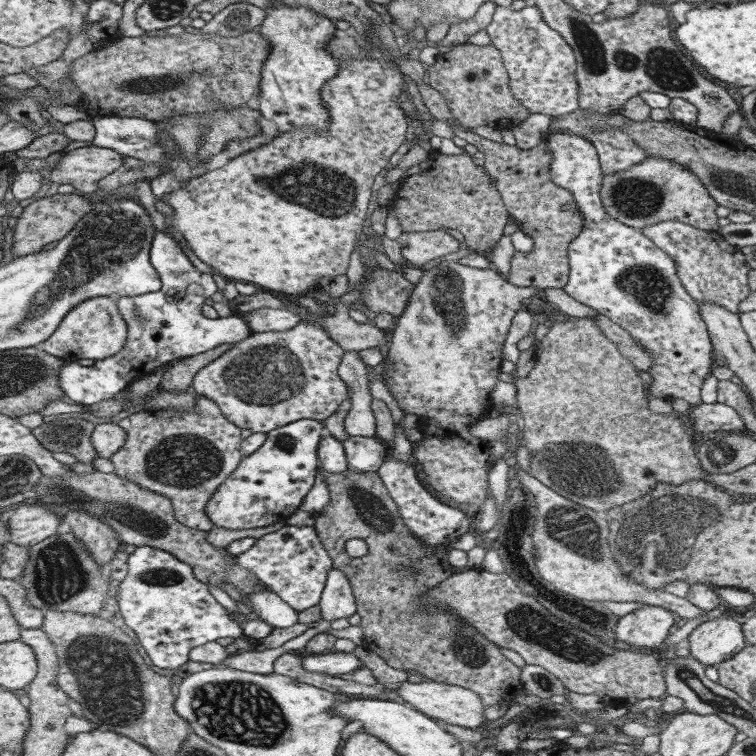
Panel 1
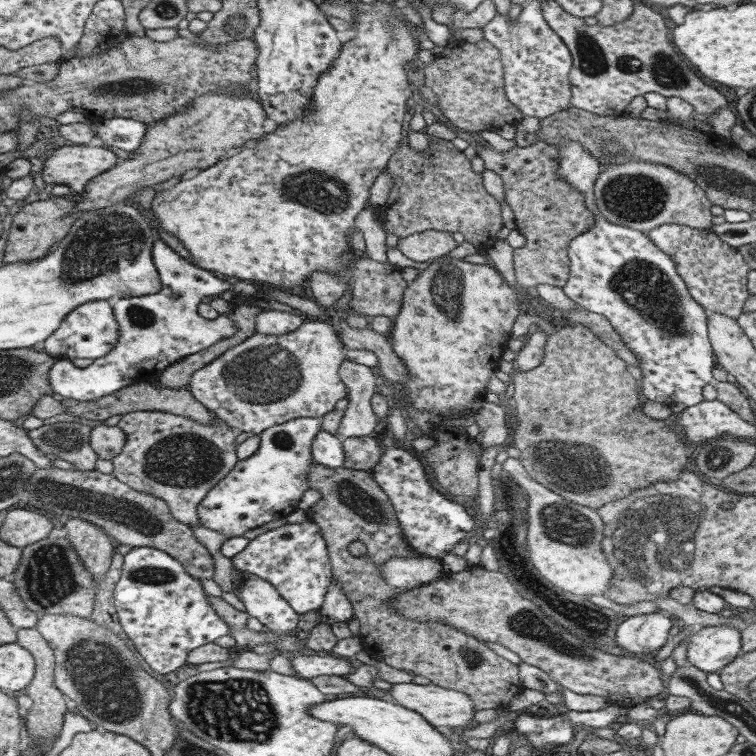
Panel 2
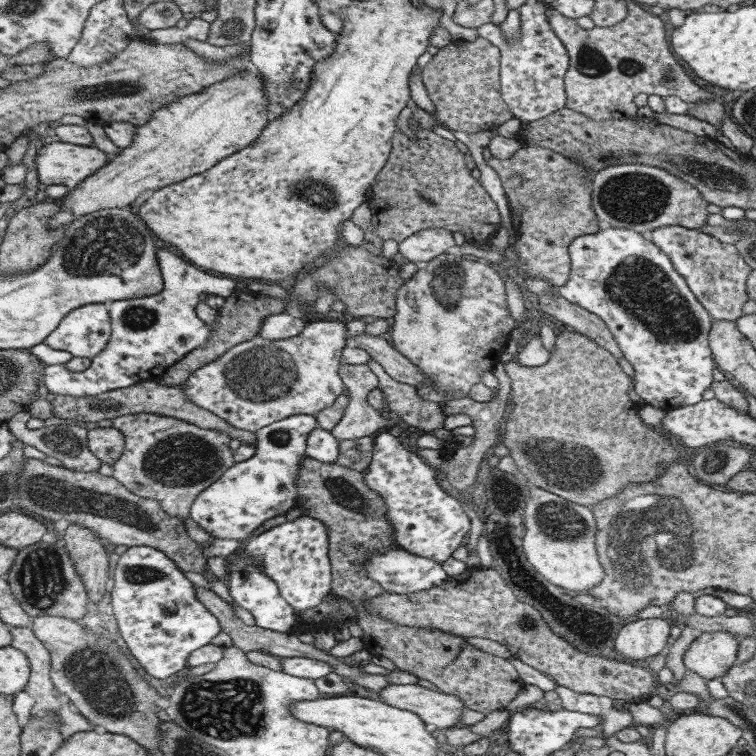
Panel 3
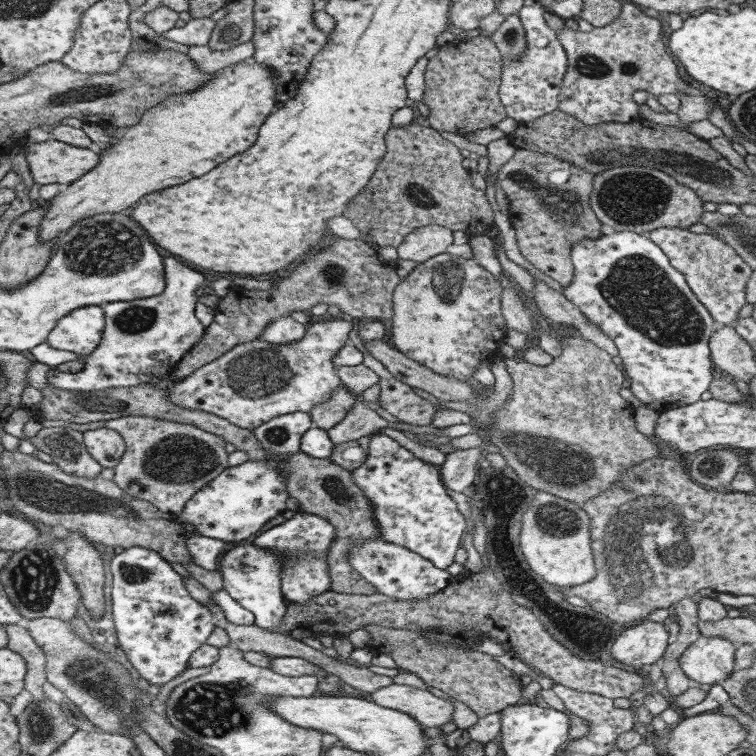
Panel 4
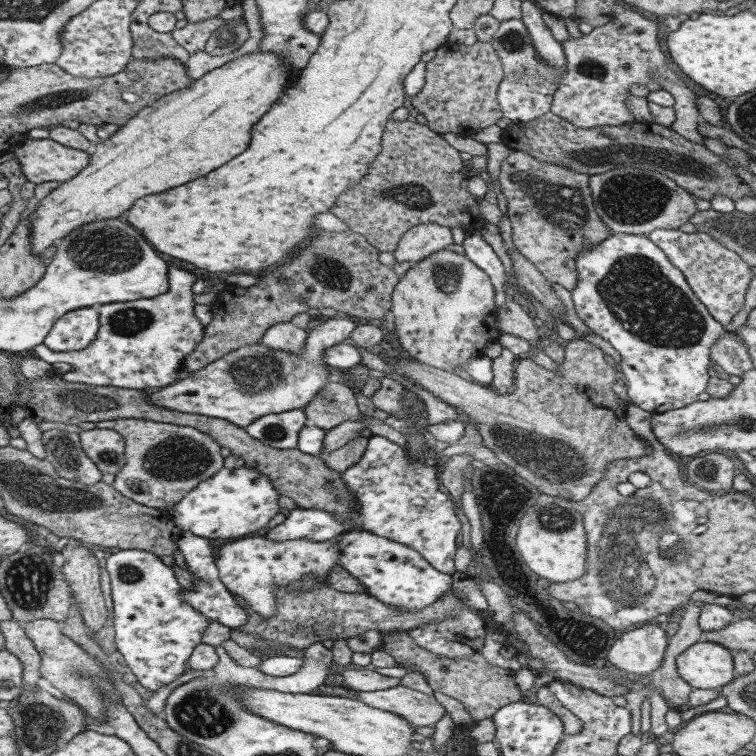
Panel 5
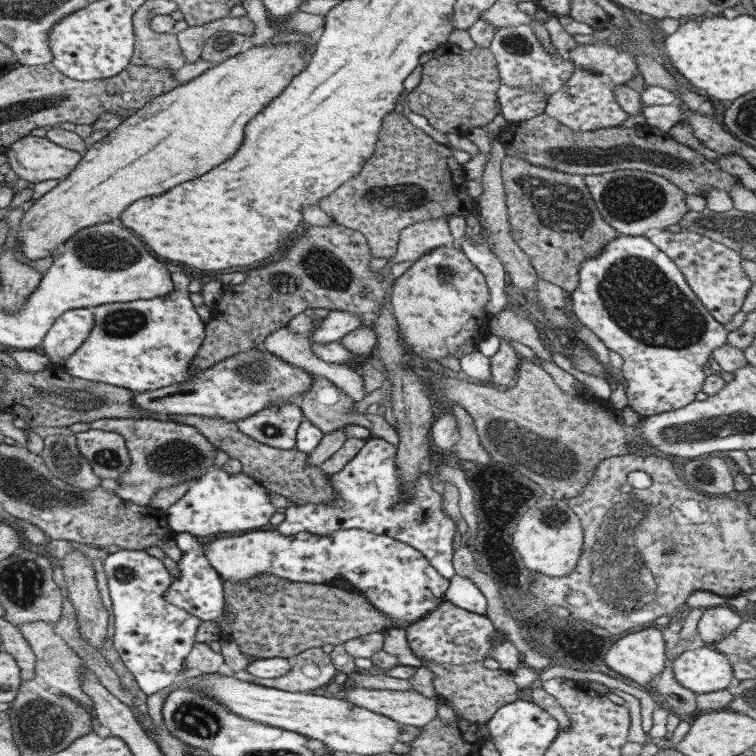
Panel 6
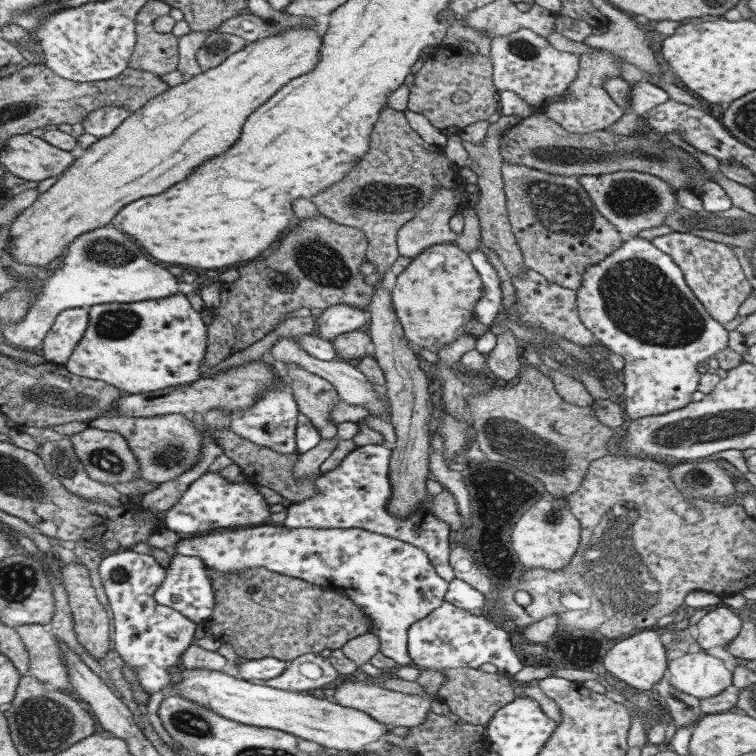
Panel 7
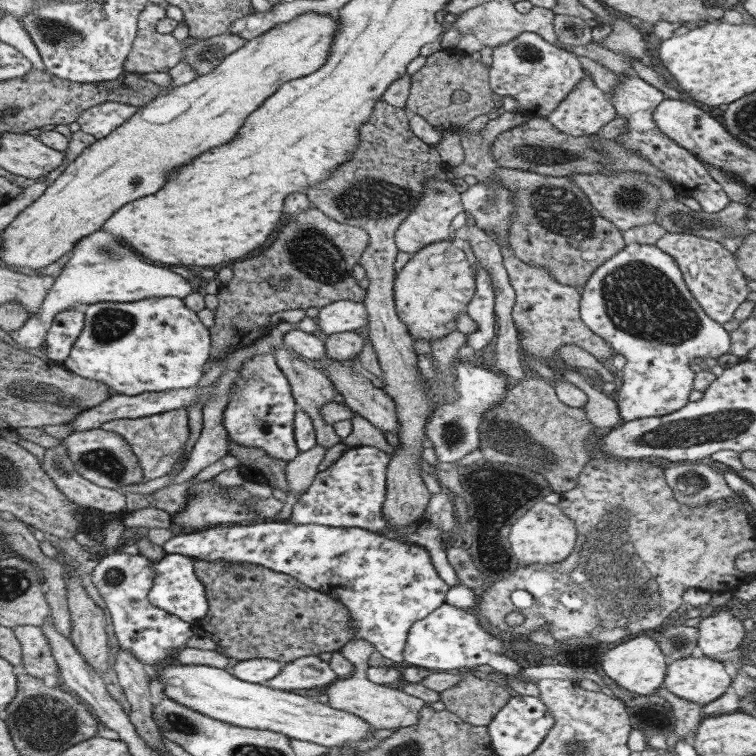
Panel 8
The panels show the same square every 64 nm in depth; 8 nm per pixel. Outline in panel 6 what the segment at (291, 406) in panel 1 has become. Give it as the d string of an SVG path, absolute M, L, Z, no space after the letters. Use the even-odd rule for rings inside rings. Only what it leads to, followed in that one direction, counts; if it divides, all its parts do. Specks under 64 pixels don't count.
M329 310L329 314L322 318L317 330L309 337L308 343L321 345L338 342L345 334L359 328L361 319L347 310ZM261 347L249 349L227 357L225 360L192 372L183 382L142 393L135 393L133 405L147 413L170 415L199 415L218 417L235 423L257 410L277 404L299 404L303 392L311 388L313 374L301 367L283 361L281 357Z

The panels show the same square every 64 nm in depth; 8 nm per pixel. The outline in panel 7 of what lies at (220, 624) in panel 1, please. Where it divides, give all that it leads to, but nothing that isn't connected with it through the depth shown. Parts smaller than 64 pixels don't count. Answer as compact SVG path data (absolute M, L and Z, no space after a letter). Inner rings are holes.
M119 549L100 560L97 572L113 614L113 648L119 654L125 666L133 670L138 686L147 694L158 692L170 685L174 678L171 670L179 666L179 658L192 643L196 622L167 606L155 603L153 594L161 580L163 567L151 555Z

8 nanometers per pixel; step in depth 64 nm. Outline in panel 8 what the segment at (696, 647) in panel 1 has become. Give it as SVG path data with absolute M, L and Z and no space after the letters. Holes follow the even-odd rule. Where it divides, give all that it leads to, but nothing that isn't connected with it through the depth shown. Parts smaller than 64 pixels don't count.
M689 655L666 666L662 686L675 697L702 706L728 692L730 680L719 660Z

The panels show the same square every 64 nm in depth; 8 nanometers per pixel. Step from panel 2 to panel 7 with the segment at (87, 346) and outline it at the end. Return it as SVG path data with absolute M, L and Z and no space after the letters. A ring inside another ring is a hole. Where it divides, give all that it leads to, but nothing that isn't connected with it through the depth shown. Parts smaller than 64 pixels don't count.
M87 308L62 310L55 316L50 330L38 349L45 361L63 365L87 329Z

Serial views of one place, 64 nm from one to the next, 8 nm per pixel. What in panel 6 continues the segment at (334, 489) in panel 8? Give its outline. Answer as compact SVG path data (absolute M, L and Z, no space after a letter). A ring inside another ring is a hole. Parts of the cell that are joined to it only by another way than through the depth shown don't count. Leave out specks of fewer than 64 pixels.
M368 438L361 450L341 468L340 472L329 475L330 484L335 489L335 500L331 504L305 504L303 506L292 505L285 509L284 520L273 529L279 534L293 536L298 532L308 532L319 536L327 536L335 530L361 529L367 532L394 538L419 550L427 559L427 562L443 576L450 579L454 575L451 558L453 556L453 534L455 534L455 521L445 514L441 507L441 495L433 491L431 487L435 481L432 471L420 474L411 488L401 487L400 472L395 465L395 445L385 442L383 438Z

